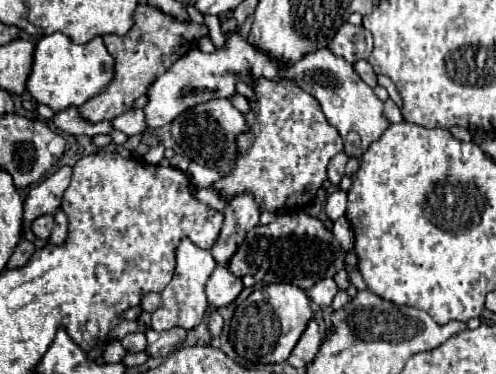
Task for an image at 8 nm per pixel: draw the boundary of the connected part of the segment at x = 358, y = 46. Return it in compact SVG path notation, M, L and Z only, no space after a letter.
M348 22L340 26L328 48L334 54L346 58L350 64L356 64L358 60L370 56L370 48L366 44L366 30L362 26L352 26Z

